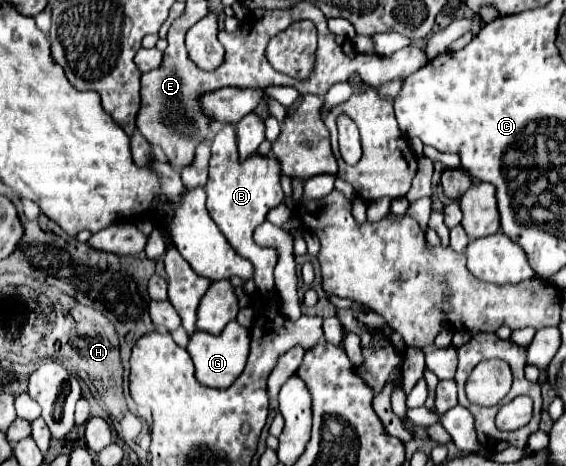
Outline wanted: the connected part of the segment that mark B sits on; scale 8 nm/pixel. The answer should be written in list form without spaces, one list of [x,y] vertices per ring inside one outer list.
[[[225,125],[211,143],[211,159],[209,159],[209,181],[207,181],[207,211],[219,231],[227,237],[231,247],[245,259],[249,259],[255,267],[255,283],[265,299],[273,299],[273,269],[279,261],[275,249],[257,247],[253,243],[253,231],[261,225],[271,207],[283,201],[281,191],[281,167],[275,157],[263,157],[259,153],[249,155],[247,159],[239,159],[235,125]]]

